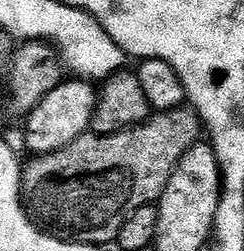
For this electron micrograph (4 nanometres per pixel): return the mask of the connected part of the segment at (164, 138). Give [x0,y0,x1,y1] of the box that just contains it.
[22,107,204,230]

